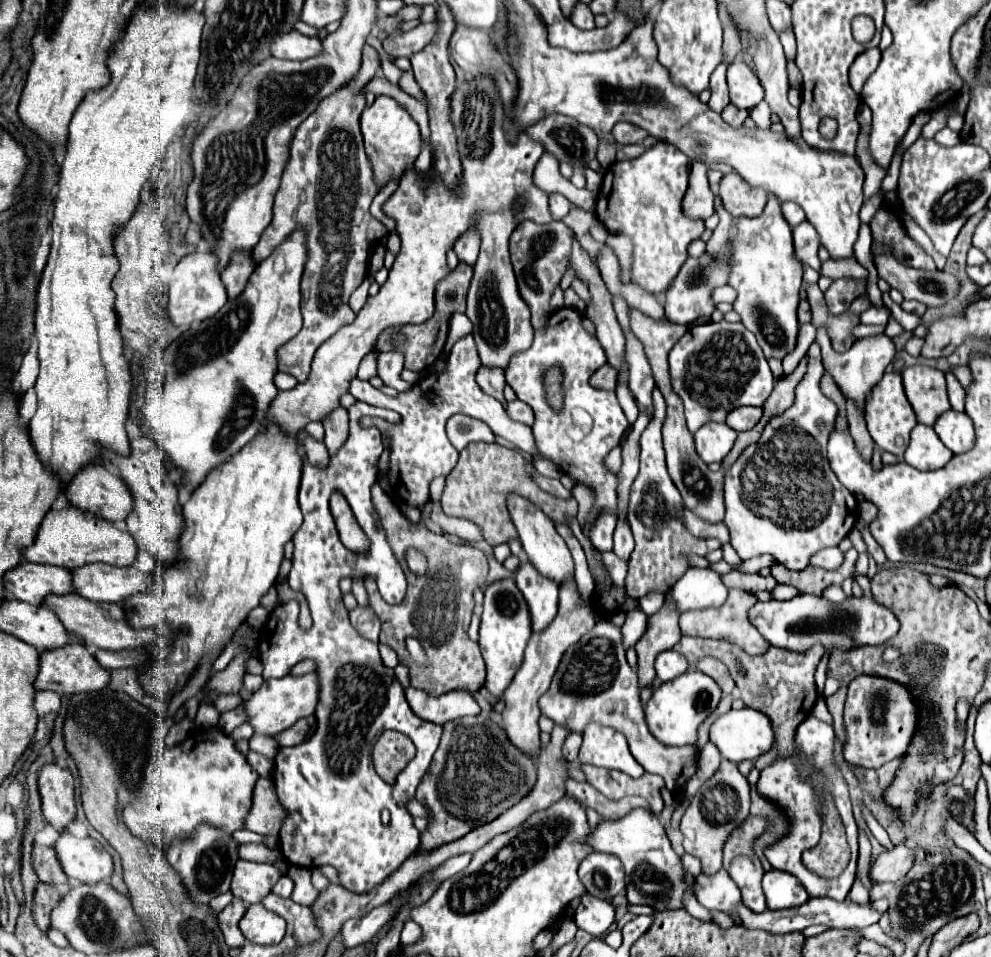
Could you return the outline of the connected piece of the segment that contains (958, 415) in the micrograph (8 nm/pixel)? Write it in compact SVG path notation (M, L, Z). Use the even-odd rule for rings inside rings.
M946 410L934 424L938 438L954 452L968 452L974 444L974 424L966 412Z

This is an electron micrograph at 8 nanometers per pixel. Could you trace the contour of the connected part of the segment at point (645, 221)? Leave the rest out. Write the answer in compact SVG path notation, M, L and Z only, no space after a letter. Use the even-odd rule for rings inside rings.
M658 142L634 160L612 164L602 182L602 186L612 186L612 190L608 196L598 194L596 200L596 214L600 214L606 230L624 234L634 242L630 280L654 296L668 290L668 284L674 282L680 266L688 258L688 246L700 240L704 232L704 222L684 218L680 208L688 188L688 172L688 156L672 144Z

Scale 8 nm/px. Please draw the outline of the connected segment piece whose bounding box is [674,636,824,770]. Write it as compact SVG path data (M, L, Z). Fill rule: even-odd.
M682 636L682 640L674 646L674 650L686 656L690 668L696 668L698 660L706 658L706 656L724 662L730 670L730 676L734 678L734 682L740 690L740 698L744 700L744 704L758 710L758 712L764 712L770 718L774 734L776 734L776 742L772 744L770 752L764 752L756 760L758 770L762 770L764 766L774 762L778 756L782 756L782 754L786 756L786 754L792 752L794 732L796 732L798 724L810 716L812 706L818 698L814 672L816 672L816 666L820 662L822 654L824 654L824 648L820 644L812 646L806 652L794 652L794 650L770 646L764 654L750 656L750 654L744 654L744 650L740 650L740 646L736 646L732 642Z

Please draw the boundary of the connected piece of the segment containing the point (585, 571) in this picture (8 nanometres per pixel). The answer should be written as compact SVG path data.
M564 524L564 526L556 526L558 534L564 538L564 542L568 544L572 558L574 558L574 574L576 574L576 584L580 594L586 598L586 602L592 602L592 592L594 592L594 578L590 574L588 562L586 562L586 554L584 548L580 546L580 542L576 540L576 536L572 534L572 530Z

